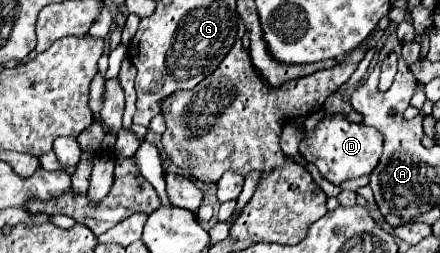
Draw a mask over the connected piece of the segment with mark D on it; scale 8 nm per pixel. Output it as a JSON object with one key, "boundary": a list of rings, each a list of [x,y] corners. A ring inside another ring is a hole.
{"boundary":[[[344,115],[324,117],[320,121],[316,133],[302,141],[300,155],[306,161],[314,163],[320,169],[322,177],[326,177],[326,165],[330,165],[328,179],[334,185],[340,185],[342,181],[352,179],[352,177],[364,177],[364,175],[370,177],[372,175],[372,171],[376,169],[380,155],[382,155],[382,135],[374,127],[364,127],[358,123],[346,121]]]}

